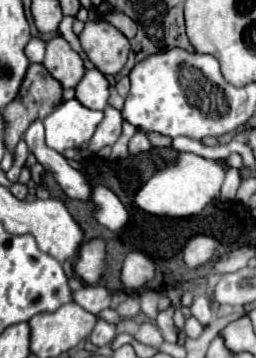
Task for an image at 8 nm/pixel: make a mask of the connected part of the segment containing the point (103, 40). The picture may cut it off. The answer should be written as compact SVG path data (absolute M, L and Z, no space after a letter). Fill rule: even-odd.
M92 17L90 21L86 21L80 43L88 59L104 75L116 75L126 65L130 41L110 23L96 21Z

